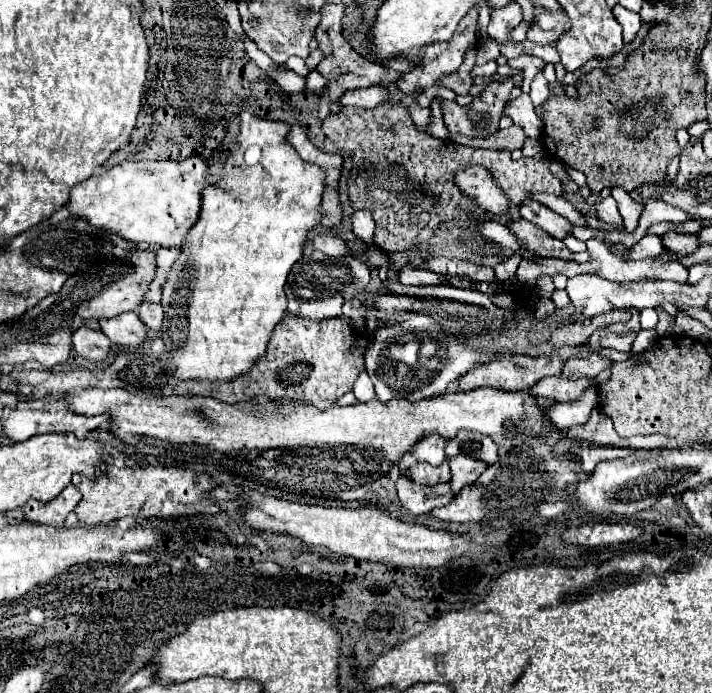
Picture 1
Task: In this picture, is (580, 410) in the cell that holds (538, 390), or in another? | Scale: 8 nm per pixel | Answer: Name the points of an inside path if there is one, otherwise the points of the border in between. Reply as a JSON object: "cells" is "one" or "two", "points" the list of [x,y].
{"cells":"two","points":[[537,399],[553,403],[575,402],[579,400],[584,390],[589,387]]}

